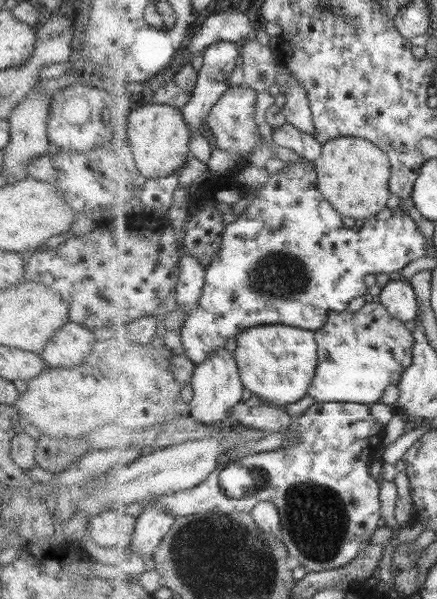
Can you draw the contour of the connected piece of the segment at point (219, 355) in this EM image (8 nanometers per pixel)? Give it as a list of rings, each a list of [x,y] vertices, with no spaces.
[[[223,349],[216,350],[209,357],[210,359],[207,359],[206,363],[196,366],[194,369],[191,382],[193,398],[189,404],[192,409],[192,417],[204,428],[214,423],[221,428],[220,422],[229,417],[229,411],[233,409],[233,405],[241,403],[245,387],[238,371],[235,355],[228,353],[227,349]]]

